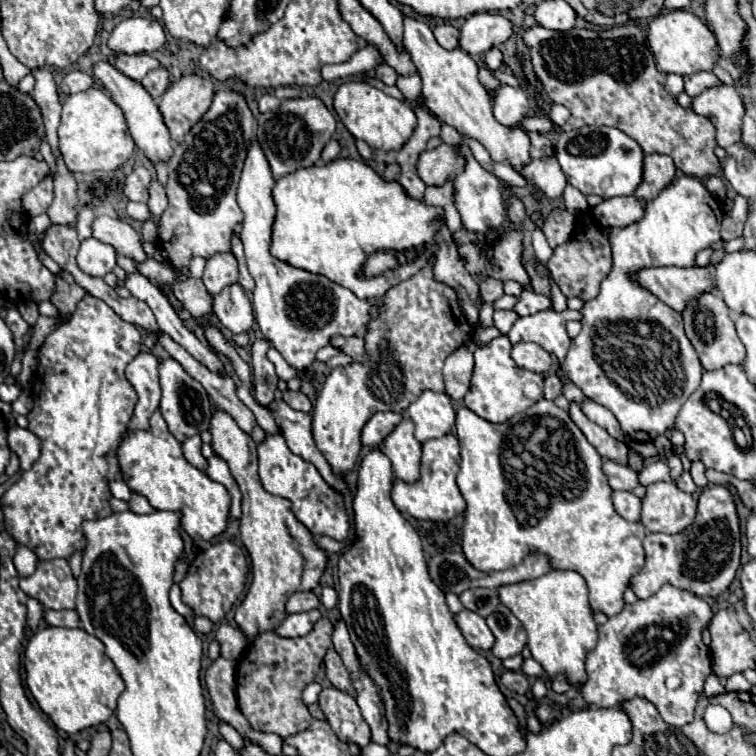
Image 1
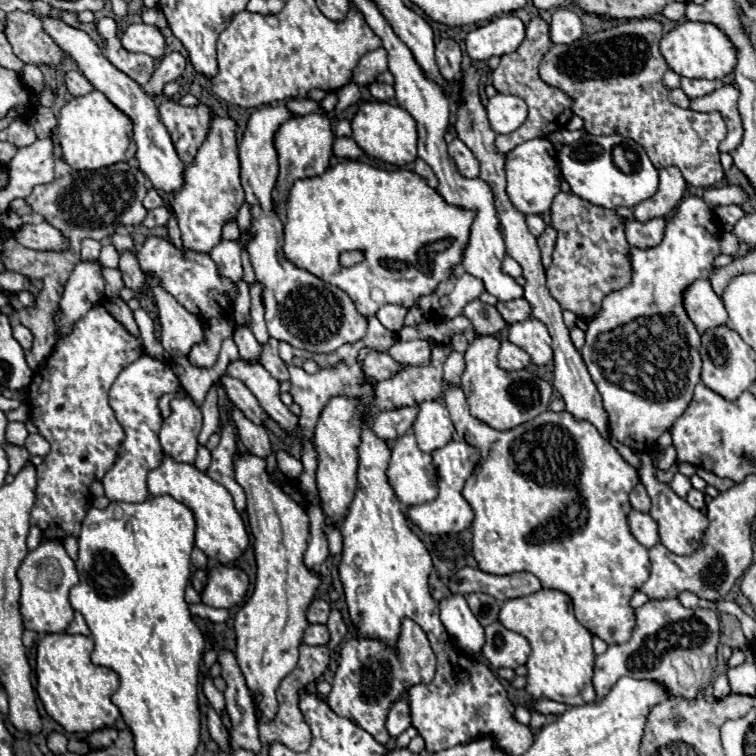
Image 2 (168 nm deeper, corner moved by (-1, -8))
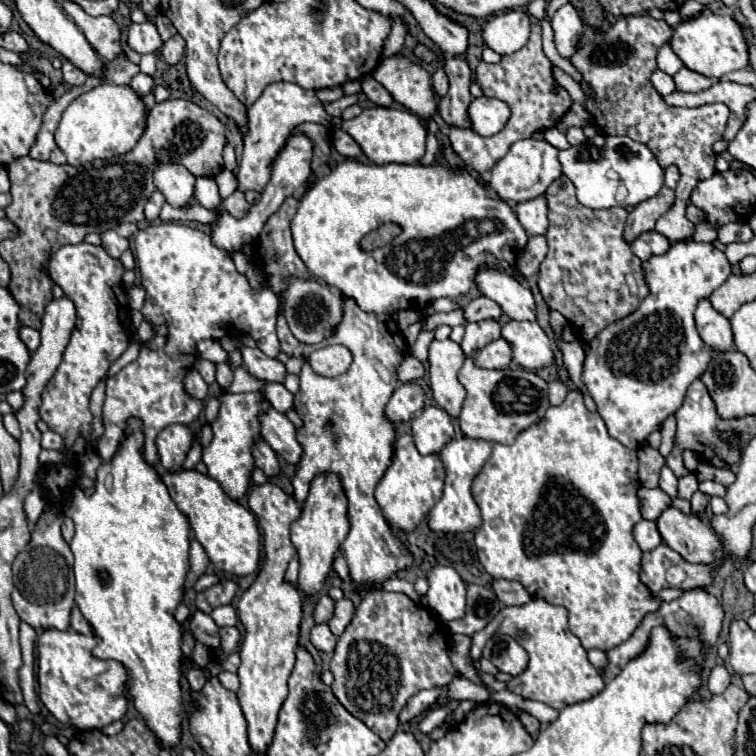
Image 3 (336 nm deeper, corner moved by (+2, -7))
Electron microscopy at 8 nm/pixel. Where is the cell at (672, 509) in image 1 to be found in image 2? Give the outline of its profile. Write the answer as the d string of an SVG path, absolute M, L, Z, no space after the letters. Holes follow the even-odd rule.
M644 452L644 454L640 456L638 474L640 474L640 482L646 486L646 492L648 492L650 500L652 500L650 516L652 516L652 518L656 520L656 524L658 524L660 542L662 542L670 552L674 552L674 554L678 554L678 556L688 556L688 554L696 552L696 548L700 548L700 540L702 540L702 536L704 536L704 532L706 532L706 528L708 528L708 518L706 518L700 510L692 508L684 498L676 496L674 490L672 490L668 484L664 484L664 482L660 482L660 480L656 478L656 466L654 466L654 456L652 456L652 454Z

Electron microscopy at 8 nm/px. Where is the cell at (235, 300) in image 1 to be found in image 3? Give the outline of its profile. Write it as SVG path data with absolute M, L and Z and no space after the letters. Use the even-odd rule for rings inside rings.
M241 347L241 357L243 357L243 365L245 369L257 377L257 379L265 379L265 381L277 381L283 383L285 379L285 365L279 363L277 359L269 359L265 357L257 347Z

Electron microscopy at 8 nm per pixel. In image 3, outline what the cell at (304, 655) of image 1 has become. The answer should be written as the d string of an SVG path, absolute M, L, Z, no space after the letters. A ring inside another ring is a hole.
M341 599L341 601L335 603L335 615L333 615L331 621L327 623L335 637L339 637L339 635L345 631L345 627L349 625L349 621L351 621L351 617L353 617L353 611L355 611L355 609L353 609L353 603L351 603L349 599Z

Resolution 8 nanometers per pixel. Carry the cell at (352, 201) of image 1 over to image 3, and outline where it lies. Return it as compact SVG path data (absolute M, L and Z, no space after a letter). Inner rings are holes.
M345 159L337 163L329 175L313 181L301 197L297 213L291 219L295 251L309 273L313 273L319 281L337 287L345 297L355 299L357 305L367 313L391 315L401 309L423 311L433 299L457 299L473 291L473 279L479 265L497 263L509 275L513 275L515 259L527 243L527 233L509 205L501 199L489 199L487 191L487 183L481 183L467 171L455 171L447 165L371 165ZM485 219L491 219L497 225L497 231L481 235L479 223ZM385 223L395 223L401 227L401 235L393 239L393 245L385 245L369 253L361 251L359 241Z

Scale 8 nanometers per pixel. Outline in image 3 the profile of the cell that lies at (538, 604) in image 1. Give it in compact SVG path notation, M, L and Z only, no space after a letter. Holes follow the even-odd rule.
M531 599L525 605L503 607L483 631L471 637L471 659L479 661L487 637L493 637L493 633L507 633L529 653L527 669L509 681L509 691L525 699L543 701L555 709L587 701L605 687L605 681L599 671L589 663L587 651L583 649L581 641L569 631L567 615L569 613L565 607L553 605L545 599Z

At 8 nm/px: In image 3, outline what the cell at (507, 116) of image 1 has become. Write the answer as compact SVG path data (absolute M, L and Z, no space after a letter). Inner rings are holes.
M479 97L479 99L473 99L473 103L469 105L469 117L473 123L471 129L487 137L487 135L499 133L505 127L505 123L511 117L511 109L501 99Z

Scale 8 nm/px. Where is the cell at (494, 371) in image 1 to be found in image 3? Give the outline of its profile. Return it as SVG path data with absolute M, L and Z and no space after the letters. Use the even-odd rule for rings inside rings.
M479 321L465 325L465 337L461 349L465 353L465 363L459 371L459 381L467 391L463 401L463 411L459 415L461 431L471 439L483 439L489 443L513 443L515 435L525 427L537 423L547 407L547 383L533 371L523 367L507 367L505 371L489 371L475 365L475 353L487 347L491 341L501 337L501 327L497 321Z

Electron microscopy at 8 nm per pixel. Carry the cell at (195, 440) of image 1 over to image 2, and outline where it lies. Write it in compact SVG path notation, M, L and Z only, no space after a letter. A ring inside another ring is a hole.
M216 380L216 382L212 384L212 388L210 388L210 392L208 392L208 396L206 396L206 400L204 400L204 406L202 406L202 414L204 414L204 428L202 428L200 436L198 436L198 442L200 442L200 444L206 444L208 438L210 438L210 434L214 434L214 432L218 430L218 426L220 426L218 392L216 392L220 386L222 386L220 380Z

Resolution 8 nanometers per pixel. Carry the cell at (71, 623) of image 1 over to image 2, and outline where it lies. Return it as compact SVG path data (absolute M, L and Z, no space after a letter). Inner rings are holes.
M74 612L74 620L72 620L72 624L68 626L66 632L68 632L68 634L84 634L84 636L90 636L88 624L86 624L86 620L82 618L80 612Z

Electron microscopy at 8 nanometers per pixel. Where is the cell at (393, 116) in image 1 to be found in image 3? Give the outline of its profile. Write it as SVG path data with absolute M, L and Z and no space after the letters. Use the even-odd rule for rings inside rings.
M369 107L363 109L361 115L355 119L343 121L341 129L349 133L363 153L369 157L371 163L385 165L385 163L417 163L425 155L425 125L417 115L405 109L393 107Z

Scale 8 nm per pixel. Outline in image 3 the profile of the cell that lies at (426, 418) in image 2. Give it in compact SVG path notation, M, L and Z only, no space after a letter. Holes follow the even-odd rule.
M429 405L411 421L413 439L421 455L439 453L441 447L453 439L453 425L447 411Z

